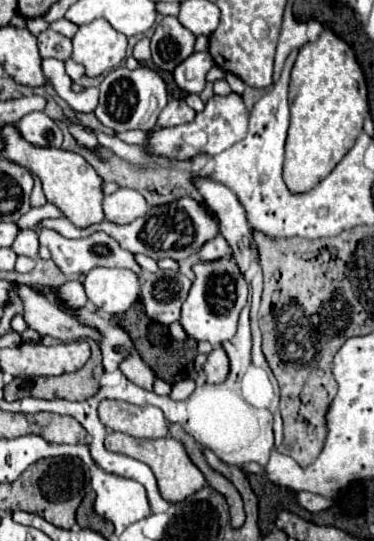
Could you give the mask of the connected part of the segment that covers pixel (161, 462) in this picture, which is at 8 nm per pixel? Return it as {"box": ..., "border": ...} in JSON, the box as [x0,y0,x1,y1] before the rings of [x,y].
{"box":[105,431,205,503],"border":[[[111,431],[105,437],[105,449],[113,451],[113,453],[129,455],[129,457],[133,457],[137,461],[147,463],[153,469],[153,473],[155,473],[161,497],[165,501],[169,501],[169,503],[179,503],[179,501],[183,501],[185,497],[193,495],[195,491],[199,491],[205,485],[205,477],[191,463],[191,459],[185,453],[185,447],[177,439],[173,439],[173,437],[163,437],[163,439],[153,439],[151,441],[151,439],[135,439],[135,437],[129,437],[125,433]]]}

